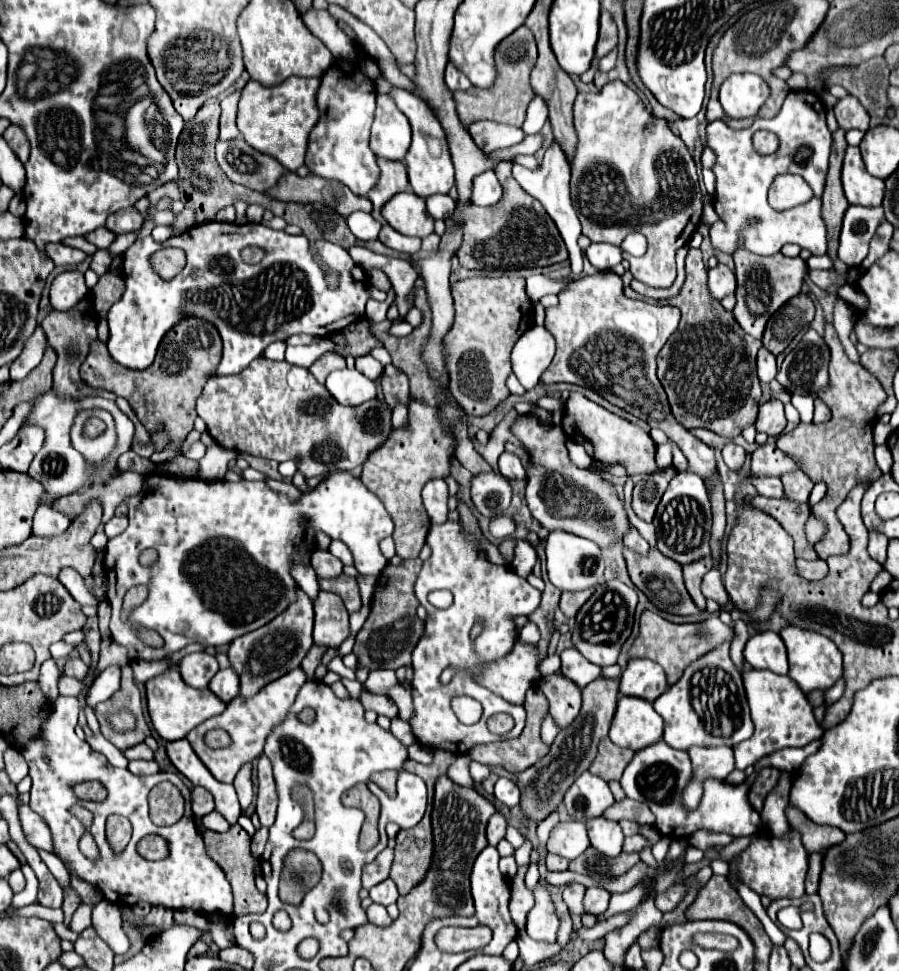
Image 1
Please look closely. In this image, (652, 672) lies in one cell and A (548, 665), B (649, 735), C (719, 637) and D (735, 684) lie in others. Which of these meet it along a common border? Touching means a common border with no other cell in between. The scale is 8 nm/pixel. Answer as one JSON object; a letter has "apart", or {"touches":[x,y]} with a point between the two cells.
{"A":"apart","B":{"touches":[637,697]},"C":{"touches":[656,663]},"D":{"touches":[661,695]}}

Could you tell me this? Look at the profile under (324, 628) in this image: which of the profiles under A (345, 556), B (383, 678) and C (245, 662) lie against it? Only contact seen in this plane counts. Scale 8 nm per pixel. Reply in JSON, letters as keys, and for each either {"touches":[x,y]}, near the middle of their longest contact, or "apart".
{"A":"apart","B":"apart","C":{"touches":[313,622]}}

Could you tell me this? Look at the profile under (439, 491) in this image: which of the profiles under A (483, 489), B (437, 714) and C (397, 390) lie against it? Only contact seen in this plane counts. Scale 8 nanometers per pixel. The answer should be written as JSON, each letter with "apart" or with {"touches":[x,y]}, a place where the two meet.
{"A":"apart","B":{"touches":[439,524]},"C":"apart"}

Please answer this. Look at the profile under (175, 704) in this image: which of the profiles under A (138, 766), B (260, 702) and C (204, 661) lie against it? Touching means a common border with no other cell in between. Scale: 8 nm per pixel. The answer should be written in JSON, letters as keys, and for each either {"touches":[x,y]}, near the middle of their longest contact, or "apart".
{"A":"apart","B":{"touches":[204,721]},"C":{"touches":[187,683]}}

